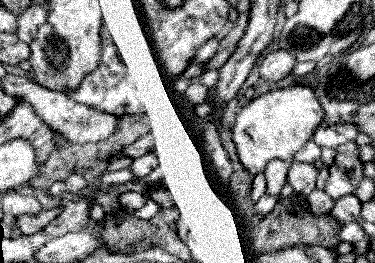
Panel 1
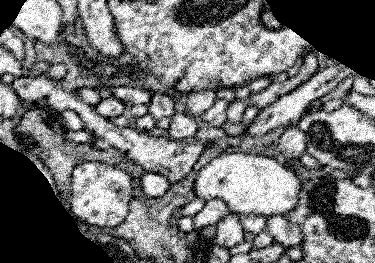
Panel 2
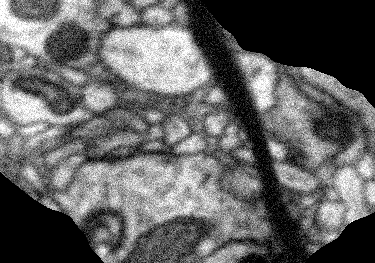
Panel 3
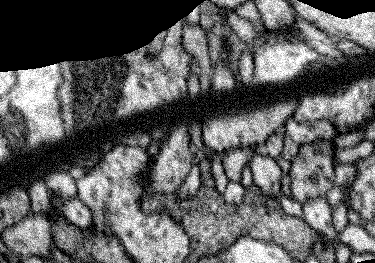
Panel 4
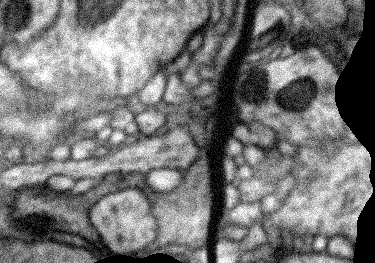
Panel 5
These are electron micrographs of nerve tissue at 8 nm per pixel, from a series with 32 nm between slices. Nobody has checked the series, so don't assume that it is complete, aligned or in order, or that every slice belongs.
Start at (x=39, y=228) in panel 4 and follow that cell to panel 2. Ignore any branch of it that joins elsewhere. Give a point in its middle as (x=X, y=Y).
(x=0, y=99)

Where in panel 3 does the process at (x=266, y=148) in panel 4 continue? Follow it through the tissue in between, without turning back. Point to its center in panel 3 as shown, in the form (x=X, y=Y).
(x=157, y=15)

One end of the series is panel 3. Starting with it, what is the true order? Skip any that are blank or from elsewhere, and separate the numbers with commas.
3, 5, 2, 1, 4

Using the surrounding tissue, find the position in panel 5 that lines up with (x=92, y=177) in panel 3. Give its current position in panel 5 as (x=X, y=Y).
(x=196, y=8)

